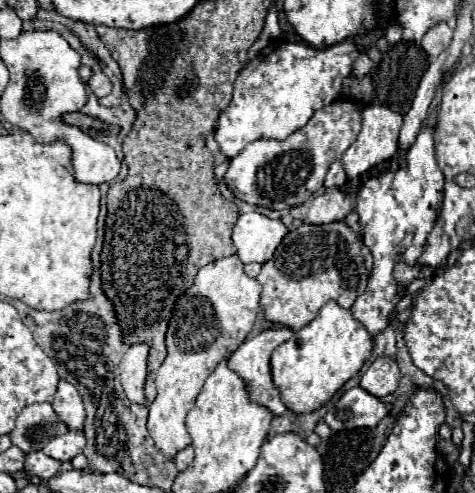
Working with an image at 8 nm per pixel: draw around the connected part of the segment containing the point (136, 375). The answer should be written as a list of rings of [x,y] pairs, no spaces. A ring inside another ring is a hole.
[[[148,343],[132,345],[120,361],[120,379],[122,379],[124,391],[126,391],[130,401],[136,401],[142,405],[146,405],[146,401],[144,401],[144,379],[146,379],[148,353],[150,353]]]

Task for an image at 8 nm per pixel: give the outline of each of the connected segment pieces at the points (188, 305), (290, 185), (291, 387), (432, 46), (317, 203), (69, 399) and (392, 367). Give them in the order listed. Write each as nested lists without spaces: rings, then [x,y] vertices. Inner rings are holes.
[[[230,255],[202,267],[196,273],[194,285],[178,297],[166,331],[168,355],[156,371],[158,395],[148,407],[148,433],[166,459],[174,459],[176,453],[192,443],[184,425],[186,415],[200,395],[208,375],[222,359],[232,355],[252,331],[260,291],[260,283],[242,271],[242,261],[238,255]],[[206,299],[212,305],[206,305]]]
[[[336,99],[332,105],[326,105],[324,109],[318,109],[314,117],[296,133],[292,133],[284,141],[254,141],[246,149],[242,149],[234,159],[230,159],[228,171],[224,175],[224,183],[228,189],[242,201],[258,207],[268,207],[268,209],[292,209],[296,205],[302,205],[308,201],[322,185],[324,185],[324,175],[328,167],[340,159],[342,153],[350,147],[350,143],[356,139],[360,131],[360,113],[362,105],[352,103],[348,99]]]
[[[336,301],[326,303],[318,317],[296,331],[292,339],[282,343],[270,359],[274,385],[280,389],[282,401],[296,413],[308,413],[322,407],[332,395],[352,379],[372,355],[372,335],[354,319],[352,309],[340,307]]]
[[[440,23],[436,27],[432,27],[424,39],[422,39],[422,49],[432,55],[432,57],[438,57],[444,49],[448,49],[452,41],[452,29],[446,25],[446,23]]]
[[[326,191],[312,201],[306,221],[312,225],[334,223],[334,221],[342,221],[350,211],[352,211],[352,203],[350,203],[348,193]]]
[[[60,379],[52,407],[54,407],[56,415],[60,417],[60,421],[64,421],[70,429],[82,429],[84,405],[82,405],[82,397],[74,385]]]
[[[378,357],[362,375],[360,387],[374,397],[384,397],[398,389],[398,381],[400,371],[396,361],[392,357]]]

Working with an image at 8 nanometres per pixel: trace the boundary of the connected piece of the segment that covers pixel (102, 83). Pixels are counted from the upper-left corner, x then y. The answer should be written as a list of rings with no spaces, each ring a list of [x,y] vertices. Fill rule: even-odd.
[[[96,71],[96,73],[90,77],[88,85],[90,85],[92,93],[94,93],[98,99],[106,97],[106,95],[112,91],[112,83],[110,83],[110,79],[108,79],[102,71]]]

